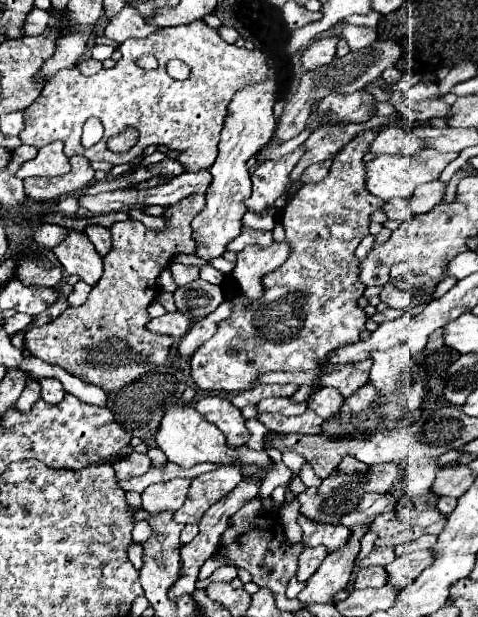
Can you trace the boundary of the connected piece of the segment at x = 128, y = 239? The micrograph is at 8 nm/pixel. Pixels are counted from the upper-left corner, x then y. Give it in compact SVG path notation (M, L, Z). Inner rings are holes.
M191 195L177 205L171 205L165 211L165 219L169 221L167 233L153 233L145 229L139 221L123 221L115 223L111 227L113 235L113 249L103 257L103 275L93 285L87 301L79 307L65 309L55 321L41 325L37 329L31 329L25 333L25 347L39 359L49 361L53 365L59 365L67 369L69 373L103 387L103 391L113 393L121 387L129 385L133 379L139 379L139 375L145 375L153 367L159 367L167 361L171 353L171 337L169 335L155 335L153 331L147 331L147 307L155 301L155 297L161 293L161 287L157 283L161 271L167 269L167 265L179 255L179 253L193 253L195 251L195 239L191 237L191 221L199 211L205 207L203 195Z

